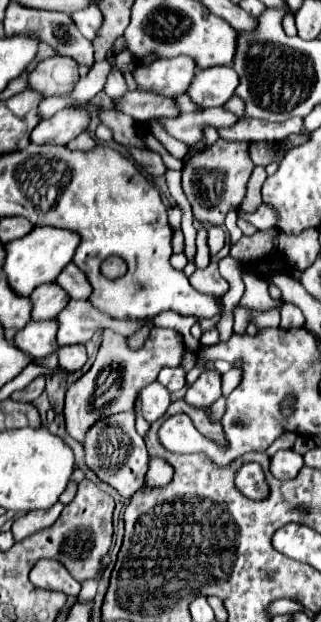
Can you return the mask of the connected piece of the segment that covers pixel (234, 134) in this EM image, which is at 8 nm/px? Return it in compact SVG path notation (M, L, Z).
M239 119L235 127L219 131L227 141L281 141L287 135L301 133L303 119L289 119L285 123L267 123L259 119Z

